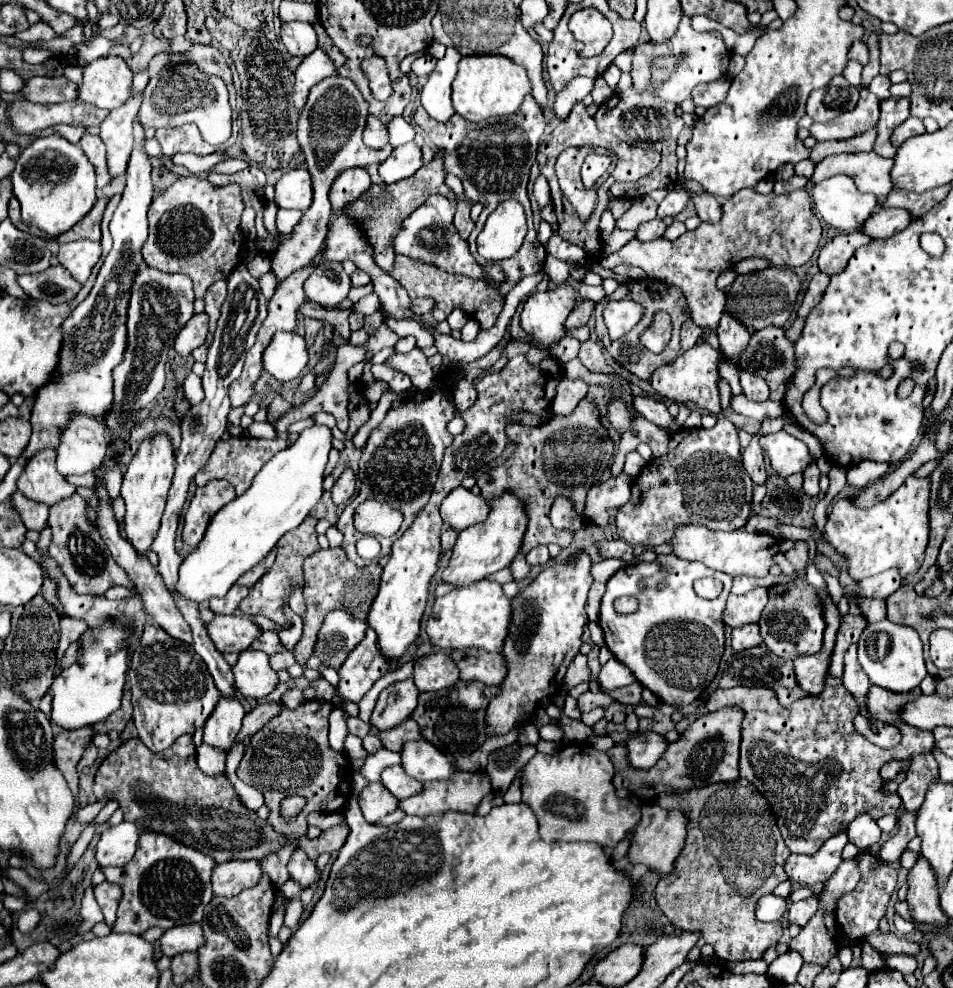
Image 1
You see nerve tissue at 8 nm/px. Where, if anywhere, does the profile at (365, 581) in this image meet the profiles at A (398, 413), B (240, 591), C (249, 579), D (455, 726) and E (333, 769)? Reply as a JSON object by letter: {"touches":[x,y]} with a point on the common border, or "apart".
{"A":{"touches":[351,559]},"B":"apart","C":"apart","D":"apart","E":"apart"}

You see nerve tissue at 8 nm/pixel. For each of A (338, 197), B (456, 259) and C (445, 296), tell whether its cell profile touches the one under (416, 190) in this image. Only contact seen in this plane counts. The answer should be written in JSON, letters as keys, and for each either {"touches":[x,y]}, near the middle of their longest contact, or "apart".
{"A":{"touches":[357,199]},"B":{"touches":[413,211]},"C":{"touches":[393,263]}}

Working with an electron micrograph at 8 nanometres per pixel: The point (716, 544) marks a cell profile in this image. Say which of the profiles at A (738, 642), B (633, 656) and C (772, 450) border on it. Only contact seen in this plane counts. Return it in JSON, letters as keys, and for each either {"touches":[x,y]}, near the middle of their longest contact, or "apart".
{"A":"apart","B":{"touches":[703,564]},"C":"apart"}

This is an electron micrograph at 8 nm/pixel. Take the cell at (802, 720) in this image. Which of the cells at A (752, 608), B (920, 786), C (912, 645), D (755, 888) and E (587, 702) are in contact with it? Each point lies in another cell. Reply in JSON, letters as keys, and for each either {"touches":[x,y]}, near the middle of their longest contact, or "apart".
{"A":"apart","B":{"touches":[919,754]},"C":{"touches":[894,690]},"D":{"touches":[770,809]},"E":"apart"}

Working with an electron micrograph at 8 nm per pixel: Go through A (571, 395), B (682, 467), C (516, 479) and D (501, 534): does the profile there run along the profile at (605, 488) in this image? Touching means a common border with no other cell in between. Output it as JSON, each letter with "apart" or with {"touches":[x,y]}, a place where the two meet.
{"A":"apart","B":{"touches":[629,497]},"C":{"touches":[587,494]},"D":"apart"}

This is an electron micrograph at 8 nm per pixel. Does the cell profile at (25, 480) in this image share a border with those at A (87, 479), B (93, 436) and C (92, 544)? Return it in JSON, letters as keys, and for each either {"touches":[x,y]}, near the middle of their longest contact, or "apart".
{"A":{"touches":[70,482]},"B":{"touches":[56,466]},"C":{"touches":[63,500]}}

